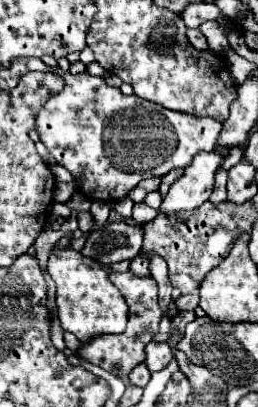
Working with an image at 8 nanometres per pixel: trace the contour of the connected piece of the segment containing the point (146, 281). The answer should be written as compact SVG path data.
M112 271L110 281L120 289L124 299L126 299L128 327L122 335L100 335L100 339L92 339L92 343L88 343L88 347L82 345L82 349L78 353L86 361L90 361L92 365L98 365L98 367L106 369L108 373L124 379L136 365L144 363L144 359L146 359L144 347L158 333L158 323L162 319L162 309L158 305L158 285L152 277L136 277L136 275L130 275L130 271L126 271L126 273L114 273Z

